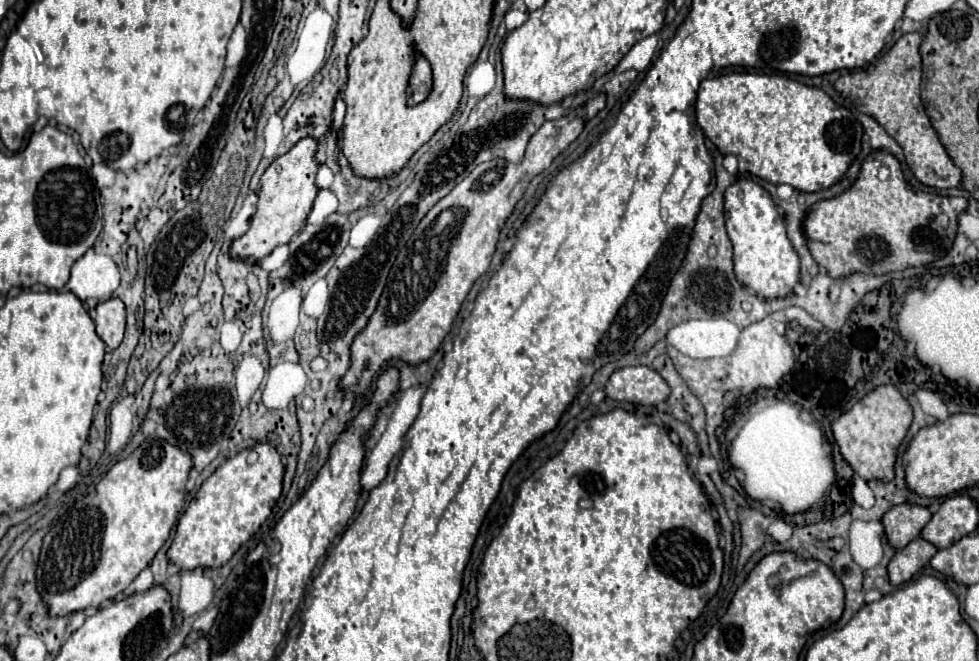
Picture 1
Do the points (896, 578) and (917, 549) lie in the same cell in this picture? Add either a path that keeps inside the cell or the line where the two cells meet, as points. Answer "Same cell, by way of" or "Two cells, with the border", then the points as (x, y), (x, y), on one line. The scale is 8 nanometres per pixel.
Same cell, by way of (893, 565), (906, 562)

